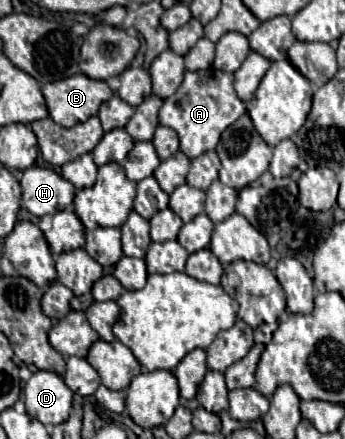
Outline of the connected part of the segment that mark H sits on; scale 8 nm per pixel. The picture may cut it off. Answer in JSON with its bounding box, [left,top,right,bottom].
[20,166,74,218]

